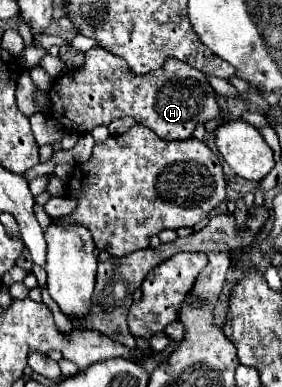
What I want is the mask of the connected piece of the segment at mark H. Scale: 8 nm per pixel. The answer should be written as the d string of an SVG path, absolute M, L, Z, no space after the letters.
M102 47L86 51L84 65L56 79L46 97L50 115L66 131L78 133L88 133L98 125L108 125L112 119L128 115L140 125L150 127L164 141L184 141L192 137L196 123L220 115L214 89L206 83L204 73L192 65L178 59L166 59L160 69L136 75L124 59Z

